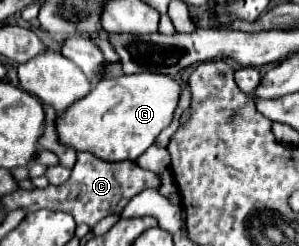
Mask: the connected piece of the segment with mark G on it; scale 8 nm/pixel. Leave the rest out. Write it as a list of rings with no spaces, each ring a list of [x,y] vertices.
[[[167,75],[103,77],[85,97],[77,99],[55,119],[59,143],[87,151],[103,161],[135,161],[171,123],[179,101],[179,85]]]

